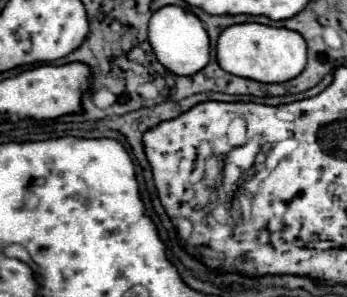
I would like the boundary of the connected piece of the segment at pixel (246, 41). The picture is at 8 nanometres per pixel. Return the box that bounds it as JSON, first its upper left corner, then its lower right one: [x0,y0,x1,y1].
[216,24,306,82]

